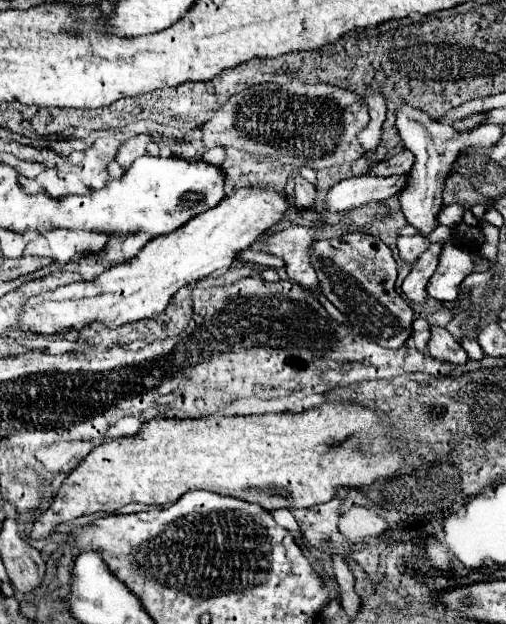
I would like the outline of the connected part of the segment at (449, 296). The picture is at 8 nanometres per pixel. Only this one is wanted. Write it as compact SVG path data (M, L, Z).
M447 241L447 243L443 245L441 255L439 255L437 269L427 285L427 294L440 302L455 301L457 295L459 295L459 287L465 277L467 277L469 273L481 273L485 271L485 269L489 269L489 260L486 257L482 256L480 261L476 262L474 253L471 253L471 251L463 251L463 245Z

